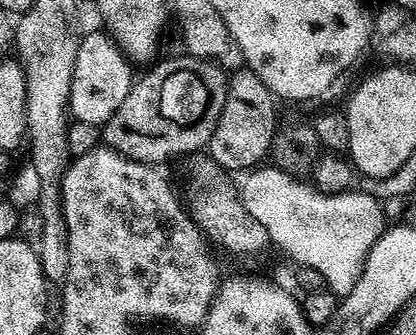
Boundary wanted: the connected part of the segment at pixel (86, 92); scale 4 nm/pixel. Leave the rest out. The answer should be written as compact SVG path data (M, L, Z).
M108 32L100 33L89 34L86 38L84 35L77 43L68 105L68 113L74 114L72 117L76 121L95 124L98 128L104 127L105 122L115 116L115 108L127 100L127 92L135 81L134 67L117 41Z

